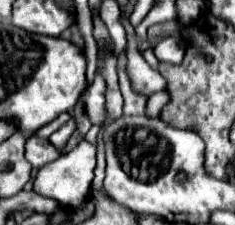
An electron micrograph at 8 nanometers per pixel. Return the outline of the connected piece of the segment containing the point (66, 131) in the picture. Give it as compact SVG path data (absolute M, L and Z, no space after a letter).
M70 120L68 124L64 124L60 130L56 130L56 132L50 136L50 142L52 142L56 148L62 148L62 146L68 142L68 138L72 136L74 130L76 130L76 124L74 124L74 120Z

